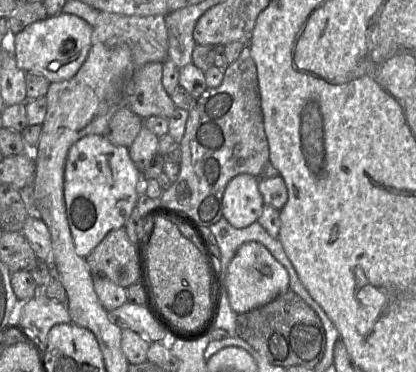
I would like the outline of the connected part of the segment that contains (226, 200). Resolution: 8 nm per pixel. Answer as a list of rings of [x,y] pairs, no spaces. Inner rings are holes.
[[[239,174],[227,184],[223,200],[223,217],[235,228],[246,228],[259,218],[263,196],[258,187],[259,179],[250,174]]]

